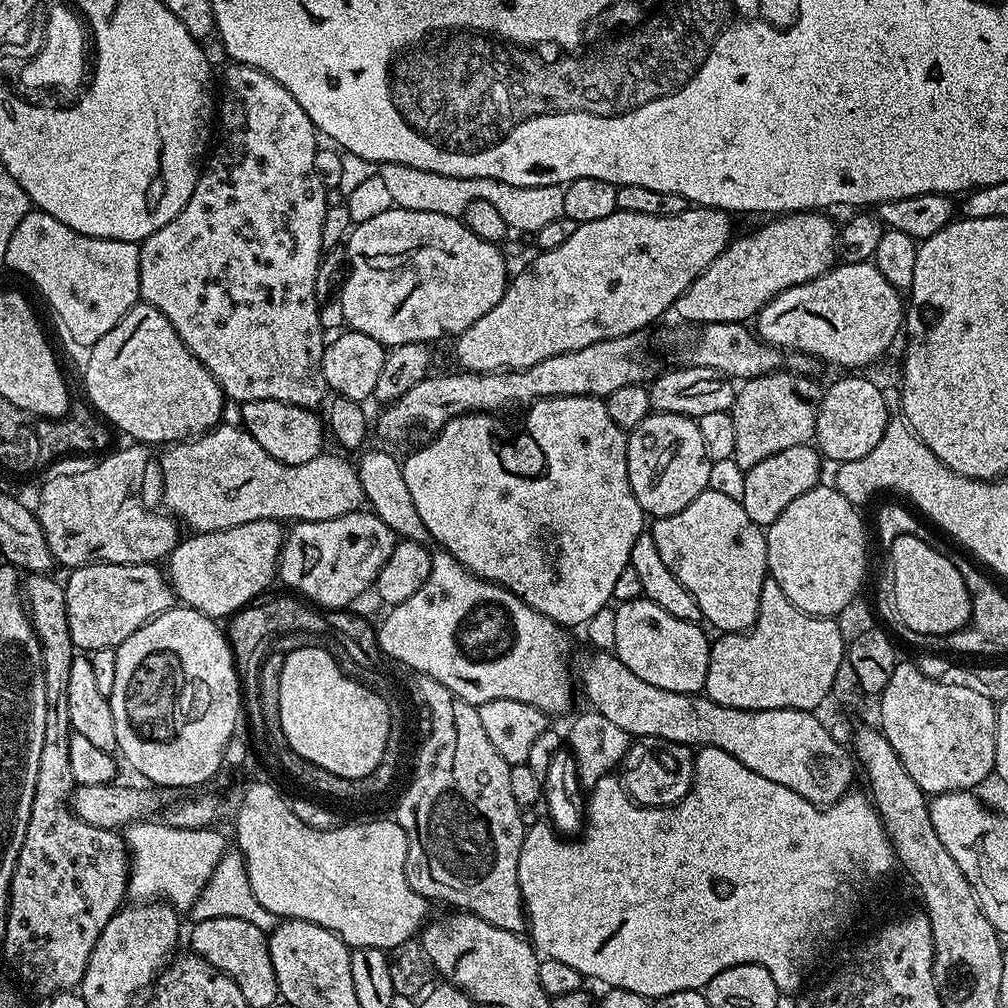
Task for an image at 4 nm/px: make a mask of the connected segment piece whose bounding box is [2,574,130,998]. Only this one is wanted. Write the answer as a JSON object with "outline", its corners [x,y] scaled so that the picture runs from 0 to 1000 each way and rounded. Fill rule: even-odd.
{"outline":[[[32,569],[22,579],[28,611],[42,645],[49,696],[46,736],[42,740],[42,756],[38,760],[34,800],[30,804],[26,831],[12,868],[12,882],[8,885],[8,911],[2,917],[5,950],[16,959],[17,966],[34,983],[41,984],[44,990],[51,990],[57,984],[72,983],[78,977],[85,962],[85,954],[89,954],[89,942],[93,942],[101,923],[105,923],[105,915],[109,915],[111,908],[119,904],[129,885],[129,846],[124,830],[120,826],[118,829],[118,824],[109,821],[84,817],[69,801],[76,776],[69,766],[67,731],[71,717],[67,711],[66,688],[69,661],[77,650],[77,644],[69,633],[63,581],[54,572],[52,569]]]}

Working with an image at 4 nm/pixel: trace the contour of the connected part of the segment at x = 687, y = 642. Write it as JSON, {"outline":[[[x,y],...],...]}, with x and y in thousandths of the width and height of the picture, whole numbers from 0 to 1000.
{"outline":[[[638,593],[621,595],[610,600],[609,609],[609,649],[621,661],[621,665],[633,669],[637,677],[654,681],[657,685],[694,688],[698,686],[700,665],[704,661],[704,631],[697,627],[694,619],[677,617],[669,609],[661,609],[657,601]]]}

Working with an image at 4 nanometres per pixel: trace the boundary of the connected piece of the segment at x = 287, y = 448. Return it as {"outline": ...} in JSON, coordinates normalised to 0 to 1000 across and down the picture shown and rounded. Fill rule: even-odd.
{"outline":[[[243,397],[237,402],[238,417],[243,429],[246,429],[276,458],[281,460],[299,460],[308,458],[308,454],[318,451],[323,435],[323,421],[320,416],[313,414],[314,410],[309,405],[292,403],[279,397]]]}

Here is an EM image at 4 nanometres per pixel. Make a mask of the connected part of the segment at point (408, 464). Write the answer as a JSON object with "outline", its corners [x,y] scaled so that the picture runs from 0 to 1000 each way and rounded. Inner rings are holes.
{"outline":[[[551,393],[530,397],[523,402],[521,409],[524,410],[521,411],[516,426],[505,433],[503,427],[492,418],[493,414],[483,409],[466,409],[462,413],[450,415],[432,433],[418,439],[414,448],[400,453],[403,488],[411,498],[411,506],[415,506],[415,514],[419,514],[422,529],[426,533],[429,531],[437,539],[434,541],[445,548],[456,561],[479,575],[488,575],[491,579],[506,584],[511,591],[518,593],[518,597],[554,620],[579,621],[585,613],[589,613],[589,609],[593,609],[593,605],[604,602],[612,574],[617,570],[617,565],[625,563],[625,546],[629,546],[629,538],[633,538],[635,529],[641,524],[641,509],[633,502],[633,494],[629,494],[623,473],[623,434],[620,426],[613,424],[609,415],[605,415],[605,410],[594,393]]]}

